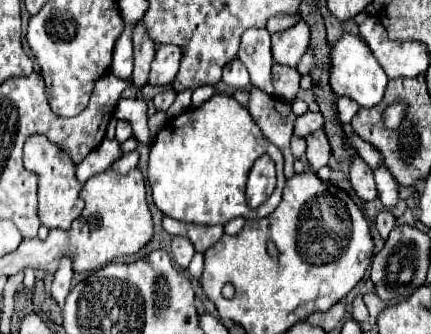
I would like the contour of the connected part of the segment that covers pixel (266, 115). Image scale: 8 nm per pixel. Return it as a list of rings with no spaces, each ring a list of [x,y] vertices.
[[[250,88],[248,110],[254,122],[260,126],[264,136],[280,148],[284,154],[284,174],[290,178],[294,174],[294,156],[290,152],[290,138],[294,134],[296,114],[290,110],[290,104],[270,104],[270,96],[258,88]]]

